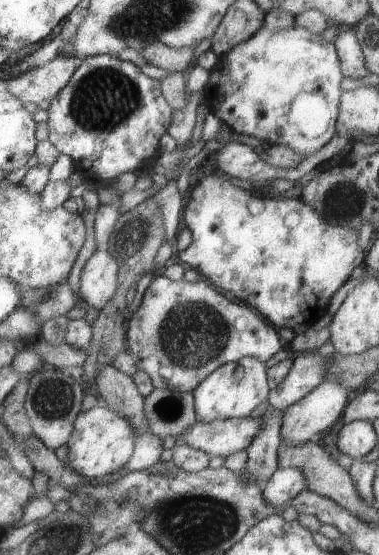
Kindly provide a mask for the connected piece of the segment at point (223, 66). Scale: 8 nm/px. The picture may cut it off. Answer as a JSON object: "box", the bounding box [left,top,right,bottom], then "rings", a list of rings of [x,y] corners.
{"box":[203,26,345,159],"rings":[[[264,26],[255,36],[247,40],[247,42],[237,45],[231,52],[220,57],[216,64],[209,66],[209,74],[209,81],[203,88],[204,103],[210,112],[224,122],[227,128],[239,134],[241,133],[244,139],[249,142],[256,143],[257,140],[261,139],[264,140],[264,142],[269,142],[271,145],[291,147],[295,152],[302,154],[306,159],[312,154],[319,152],[319,150],[327,143],[330,143],[337,134],[338,116],[341,112],[340,104],[342,102],[342,94],[345,92],[343,88],[341,88],[341,82],[343,82],[345,72],[335,44],[324,43],[317,33],[309,32],[307,29],[302,29],[297,26],[277,30],[268,29]]]}

